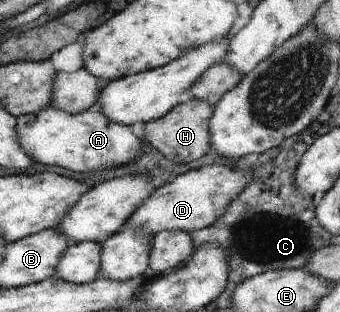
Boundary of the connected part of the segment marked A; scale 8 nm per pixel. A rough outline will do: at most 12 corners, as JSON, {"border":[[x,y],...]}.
{"border":[[94,103],[16,118],[20,149],[74,173],[140,155],[131,126]]}

